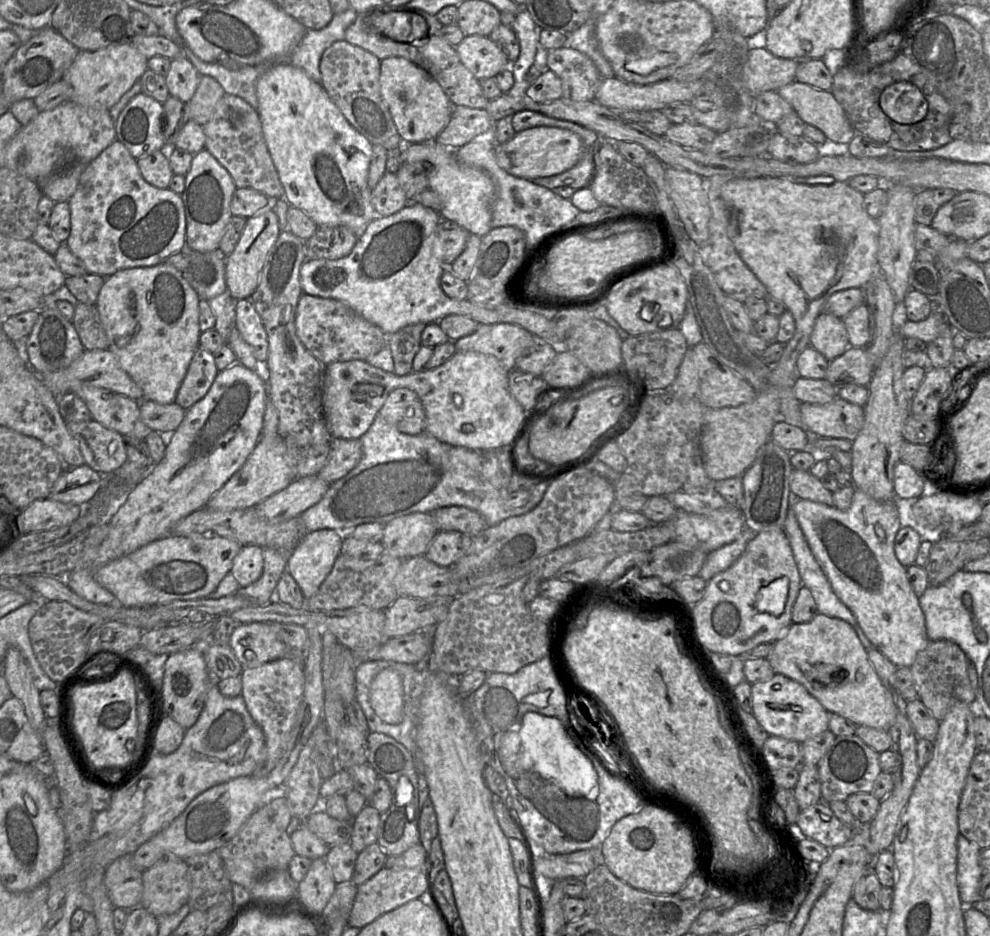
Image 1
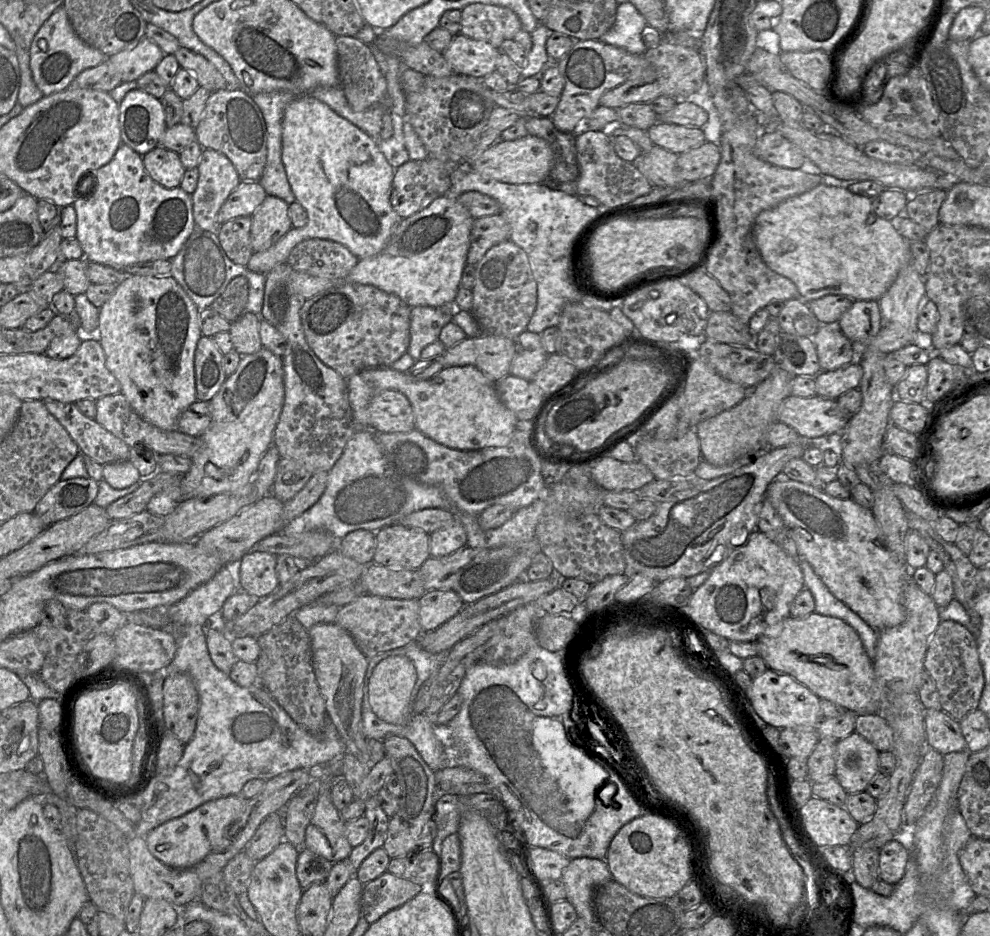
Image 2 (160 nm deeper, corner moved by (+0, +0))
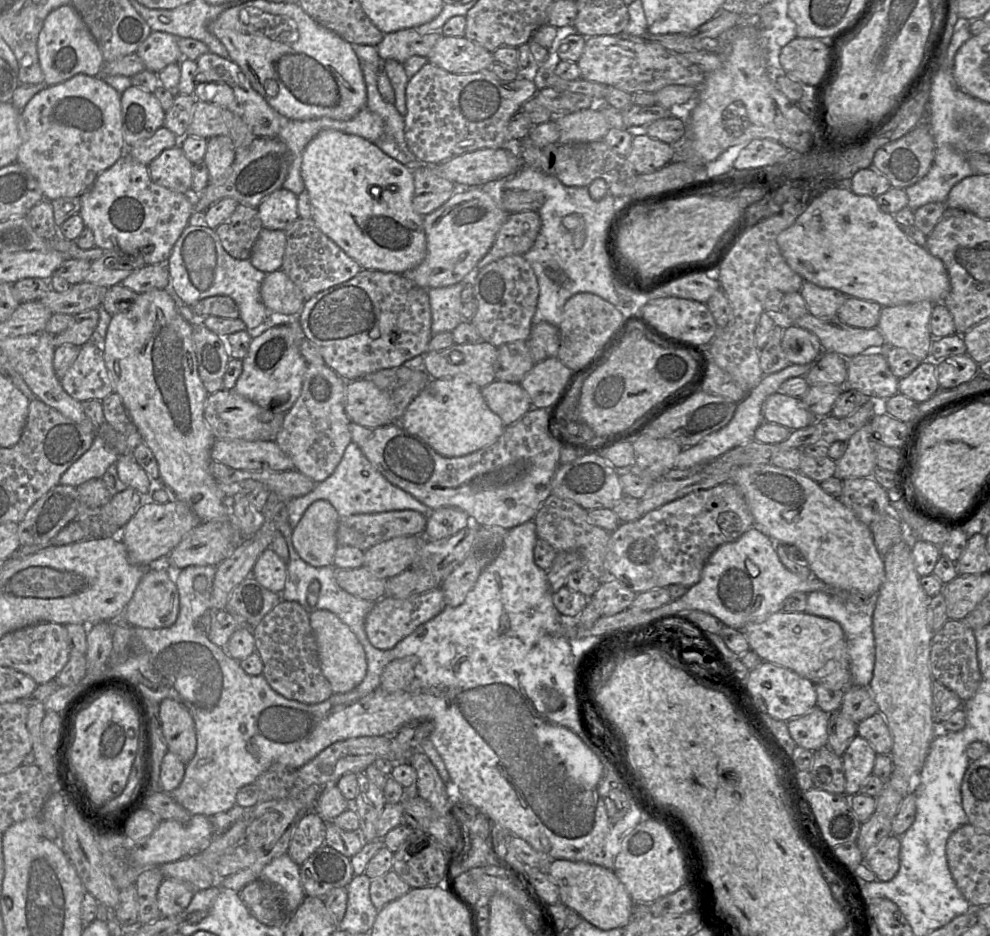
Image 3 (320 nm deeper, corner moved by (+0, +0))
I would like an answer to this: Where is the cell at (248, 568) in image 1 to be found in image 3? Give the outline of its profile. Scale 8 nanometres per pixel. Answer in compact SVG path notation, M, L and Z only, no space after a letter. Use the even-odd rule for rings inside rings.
M269 547L257 559L251 576L266 589L281 594L287 579L287 563Z

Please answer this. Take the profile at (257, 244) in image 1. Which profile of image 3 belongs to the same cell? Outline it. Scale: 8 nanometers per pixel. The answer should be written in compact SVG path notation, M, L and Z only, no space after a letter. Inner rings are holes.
M284 188L268 195L257 209L263 228L270 230L285 230L299 217L297 195Z

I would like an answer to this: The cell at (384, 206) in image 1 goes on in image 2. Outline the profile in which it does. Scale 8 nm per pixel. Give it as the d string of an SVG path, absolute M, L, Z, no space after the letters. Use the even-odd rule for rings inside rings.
M409 160L395 169L390 204L399 218L407 218L426 208L433 200L448 193L450 176L432 167L428 160Z

